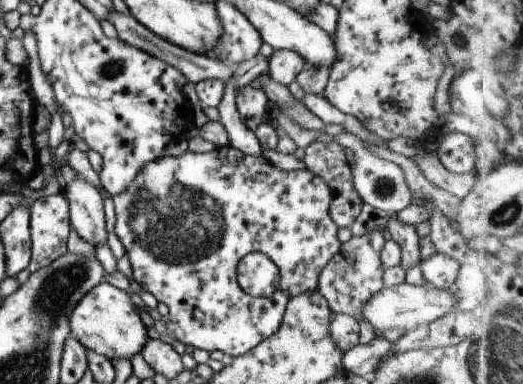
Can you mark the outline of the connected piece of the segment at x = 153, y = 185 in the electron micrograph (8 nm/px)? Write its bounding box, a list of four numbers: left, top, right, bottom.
[113,145,342,359]

